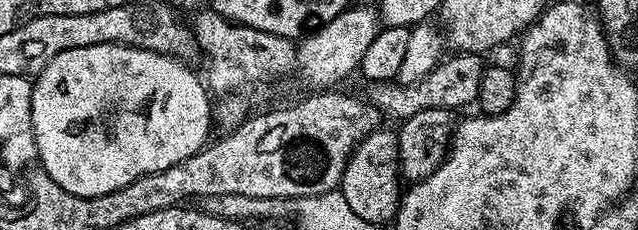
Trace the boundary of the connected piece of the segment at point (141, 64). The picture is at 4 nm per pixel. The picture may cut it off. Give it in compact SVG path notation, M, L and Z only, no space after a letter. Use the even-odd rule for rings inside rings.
M97 44L96 46L80 46L76 50L64 50L64 54L56 54L56 58L52 58L52 62L48 62L48 66L44 66L44 70L39 72L33 81L34 93L32 94L32 126L34 127L34 144L38 147L37 159L40 161L41 171L47 172L52 178L52 182L56 182L56 186L64 186L64 190L68 190L68 194L76 194L77 196L99 196L100 194L112 194L112 190L120 190L124 186L128 186L132 182L136 182L136 178L147 176L153 172L163 172L172 166L182 164L188 158L192 158L198 151L206 147L210 136L210 112L212 116L212 104L210 108L211 93L208 91L207 85L200 79L190 68L185 68L181 59L168 56L165 52L150 52L146 48L131 48L128 44Z

